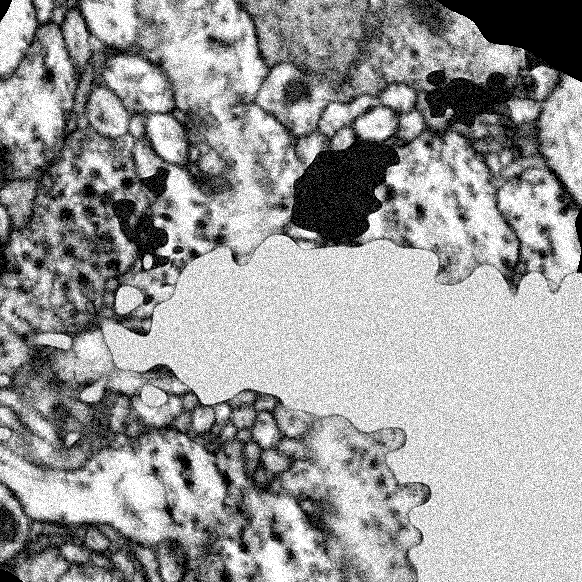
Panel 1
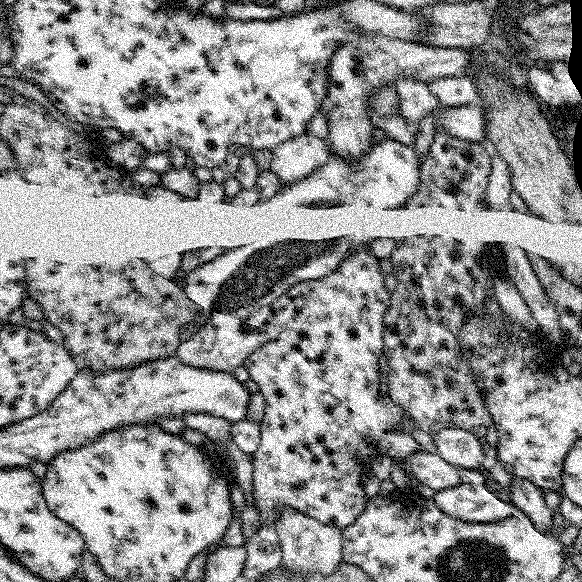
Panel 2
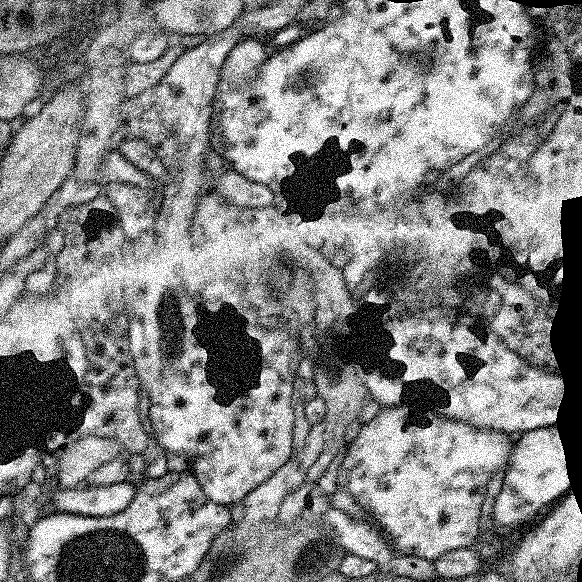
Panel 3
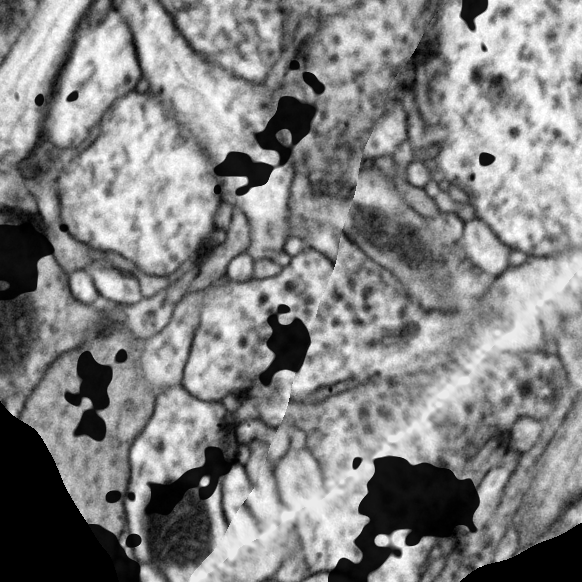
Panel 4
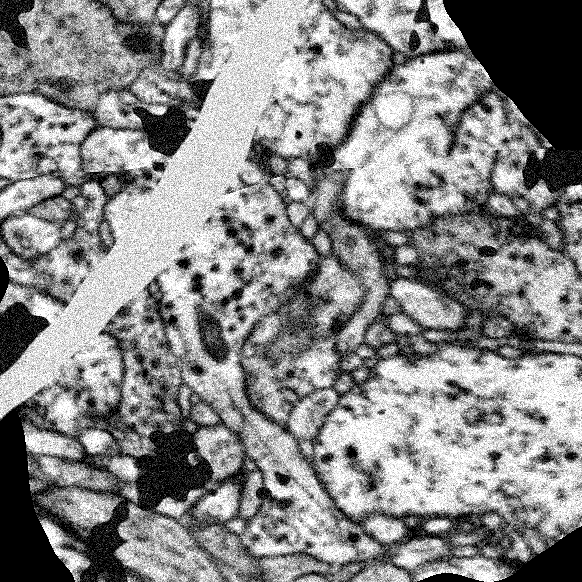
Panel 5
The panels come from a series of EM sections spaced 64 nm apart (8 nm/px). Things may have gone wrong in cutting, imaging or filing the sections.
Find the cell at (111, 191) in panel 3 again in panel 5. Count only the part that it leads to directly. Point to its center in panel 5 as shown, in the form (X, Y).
(221, 452)

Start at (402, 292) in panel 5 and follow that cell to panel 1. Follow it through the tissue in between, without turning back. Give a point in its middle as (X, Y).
(291, 416)

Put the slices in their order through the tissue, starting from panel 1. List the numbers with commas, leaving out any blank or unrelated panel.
1, 2, 4, 5, 3

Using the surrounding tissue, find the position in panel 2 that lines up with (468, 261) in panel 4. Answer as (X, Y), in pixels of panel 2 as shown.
(307, 179)

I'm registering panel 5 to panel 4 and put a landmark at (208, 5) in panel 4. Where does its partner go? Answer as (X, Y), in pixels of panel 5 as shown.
(510, 128)

